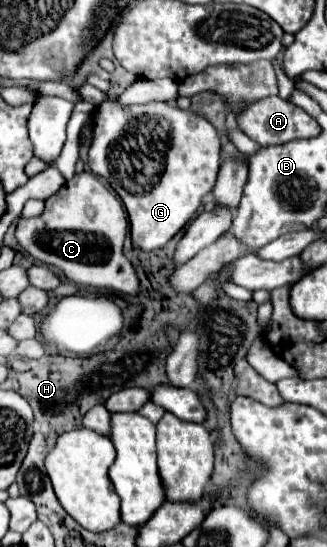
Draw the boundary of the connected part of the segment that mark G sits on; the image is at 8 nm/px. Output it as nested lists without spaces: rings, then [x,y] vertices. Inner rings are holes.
[[[115,100],[101,104],[93,114],[93,142],[89,148],[89,168],[105,178],[121,196],[129,222],[131,240],[141,250],[163,248],[199,210],[203,196],[211,192],[221,164],[221,140],[217,130],[203,116],[179,110],[175,104],[149,102],[141,106],[119,108]],[[129,122],[141,122],[127,132]]]

